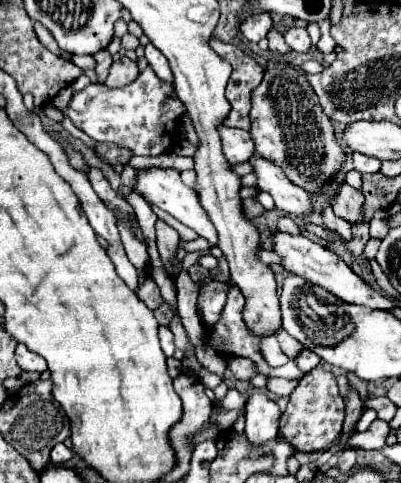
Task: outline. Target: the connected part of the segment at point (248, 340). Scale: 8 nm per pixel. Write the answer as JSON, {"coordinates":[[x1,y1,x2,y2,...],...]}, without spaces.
{"coordinates":[[231,288,229,296,227,296,227,304,223,308,223,314,221,314,219,322,211,328,209,346,219,350,221,342,225,340,225,342,229,342,233,356,251,358,257,364,257,370,265,376,301,378,303,372,292,360,277,368,273,368,265,362,261,348,259,348,259,342,263,340,263,336,257,336,255,332,249,330,249,326,243,320,243,306,245,306,245,296,237,288]]}

